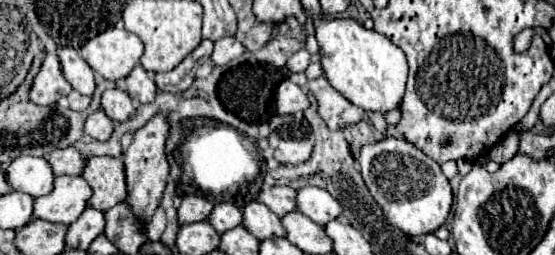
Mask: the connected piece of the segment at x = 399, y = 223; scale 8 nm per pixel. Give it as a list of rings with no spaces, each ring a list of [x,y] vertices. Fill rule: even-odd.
[[[386,136],[378,142],[362,146],[358,162],[372,198],[392,226],[414,238],[430,234],[446,222],[452,208],[450,182],[442,174],[440,166],[414,144]]]

